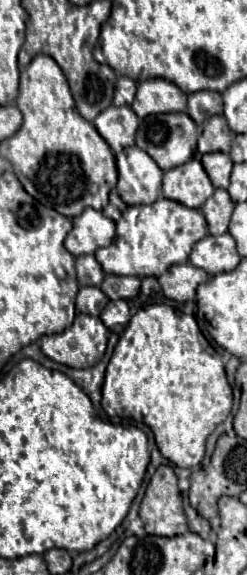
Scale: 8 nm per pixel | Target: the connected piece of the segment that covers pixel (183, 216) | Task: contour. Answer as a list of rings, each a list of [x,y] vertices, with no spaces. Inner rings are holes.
[[[160,198],[150,206],[128,206],[122,212],[116,232],[120,238],[114,238],[114,242],[108,248],[98,248],[96,260],[100,262],[106,274],[140,278],[160,276],[172,264],[186,262],[192,246],[208,234],[206,218],[200,210],[188,208],[168,198]]]

